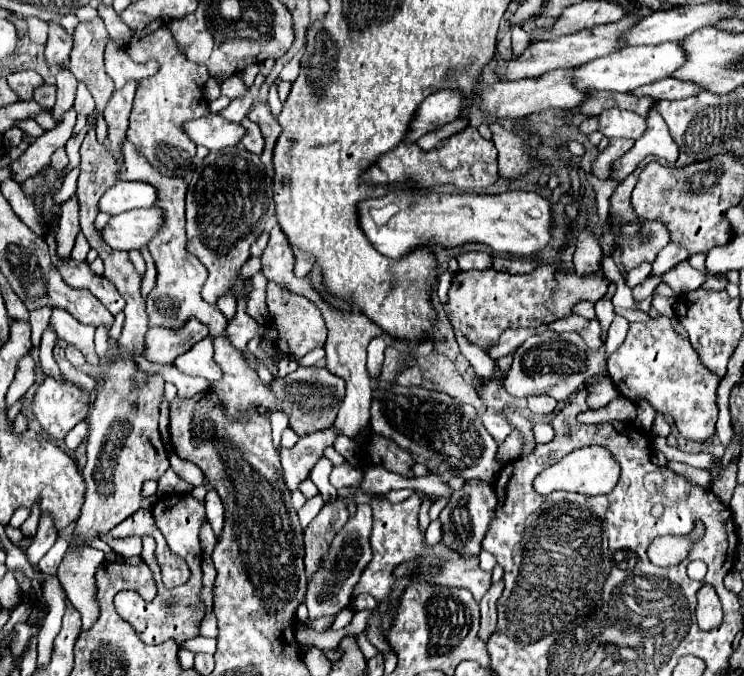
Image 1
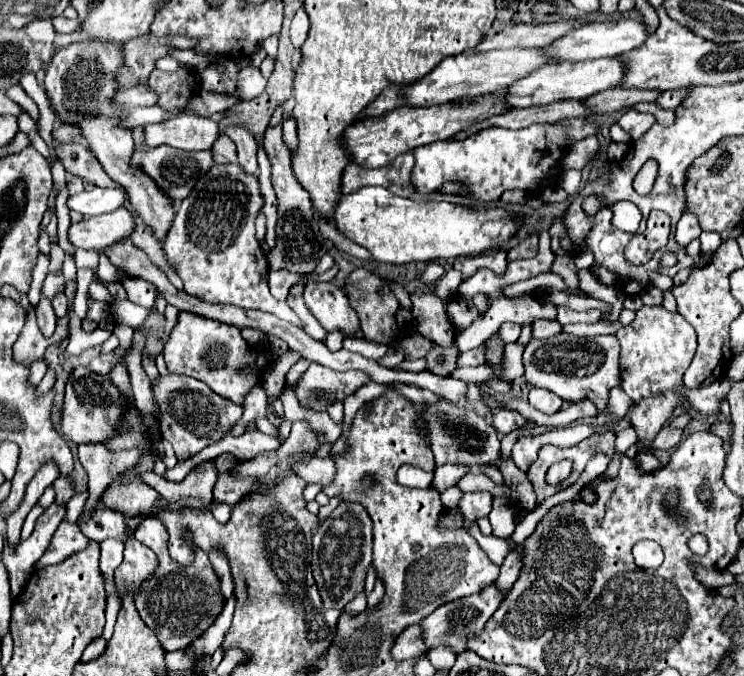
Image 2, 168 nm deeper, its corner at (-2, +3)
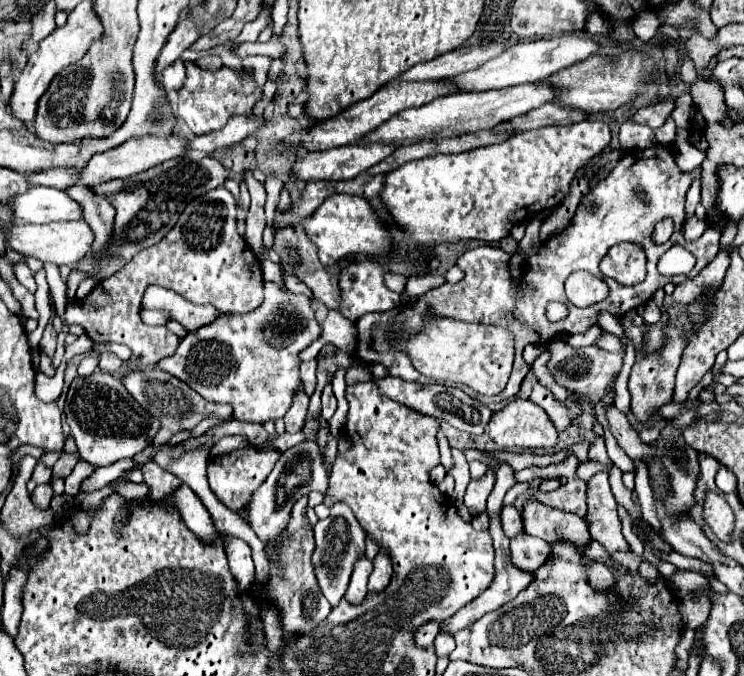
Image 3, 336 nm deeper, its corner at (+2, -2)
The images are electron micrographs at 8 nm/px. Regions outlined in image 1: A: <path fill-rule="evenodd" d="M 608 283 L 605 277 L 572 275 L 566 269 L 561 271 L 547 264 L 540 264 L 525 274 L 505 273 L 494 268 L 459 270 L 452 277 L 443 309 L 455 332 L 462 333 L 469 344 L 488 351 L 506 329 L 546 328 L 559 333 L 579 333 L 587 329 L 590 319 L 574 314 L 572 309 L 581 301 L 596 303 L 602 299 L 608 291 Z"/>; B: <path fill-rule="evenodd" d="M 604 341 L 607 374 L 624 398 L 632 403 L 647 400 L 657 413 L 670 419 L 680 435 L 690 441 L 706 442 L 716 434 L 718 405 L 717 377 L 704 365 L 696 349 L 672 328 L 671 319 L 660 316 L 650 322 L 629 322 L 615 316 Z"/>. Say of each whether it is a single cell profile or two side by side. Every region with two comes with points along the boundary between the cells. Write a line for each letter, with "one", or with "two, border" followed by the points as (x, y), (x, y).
A: two, border (573, 314), (554, 320), (545, 327)
B: two, border (630, 322), (623, 341), (609, 355), (607, 360)

